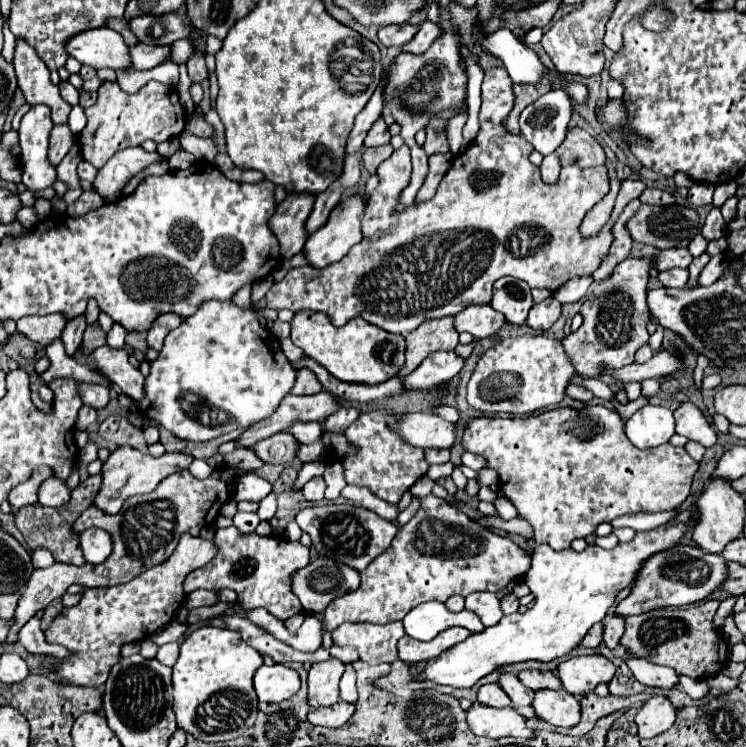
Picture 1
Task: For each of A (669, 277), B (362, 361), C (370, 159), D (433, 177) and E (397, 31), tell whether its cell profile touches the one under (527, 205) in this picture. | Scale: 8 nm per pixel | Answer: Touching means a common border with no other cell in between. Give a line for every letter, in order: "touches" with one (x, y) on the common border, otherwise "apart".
A: apart
B: touches (349, 320)
C: touches (383, 161)
D: touches (438, 185)
E: apart

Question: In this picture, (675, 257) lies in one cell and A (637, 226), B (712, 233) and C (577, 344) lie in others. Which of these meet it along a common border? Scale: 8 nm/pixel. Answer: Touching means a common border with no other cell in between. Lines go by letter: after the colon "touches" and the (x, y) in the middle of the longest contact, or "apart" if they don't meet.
A: touches (672, 247)
B: apart
C: touches (656, 263)

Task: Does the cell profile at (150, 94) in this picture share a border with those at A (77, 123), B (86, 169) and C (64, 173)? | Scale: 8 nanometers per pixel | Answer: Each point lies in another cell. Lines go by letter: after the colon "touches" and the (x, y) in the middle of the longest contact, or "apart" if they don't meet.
A: touches (85, 124)
B: touches (90, 163)
C: touches (79, 148)

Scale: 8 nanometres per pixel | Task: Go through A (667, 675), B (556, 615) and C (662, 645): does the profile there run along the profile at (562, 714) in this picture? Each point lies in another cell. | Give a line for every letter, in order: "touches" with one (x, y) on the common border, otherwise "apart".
A: apart
B: apart
C: apart

